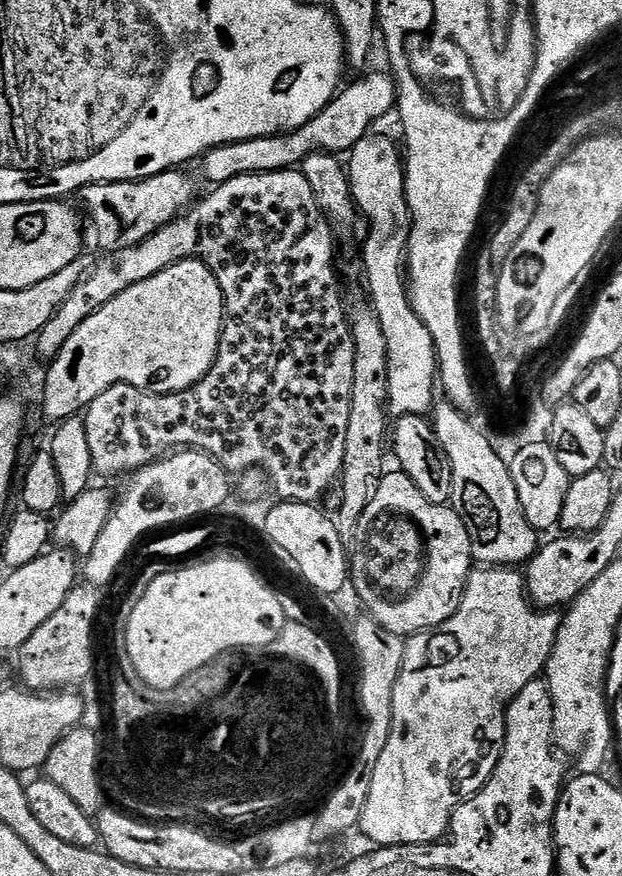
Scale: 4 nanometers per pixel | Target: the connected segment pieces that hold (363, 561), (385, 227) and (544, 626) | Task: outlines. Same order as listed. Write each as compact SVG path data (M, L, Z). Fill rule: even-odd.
M384 508L384 512L376 512L376 516L368 516L368 511L362 510L362 518L358 518L356 533L350 541L350 576L360 576L384 604L408 604L408 600L420 592L420 584L424 584L424 576L428 576L428 564L432 564L432 540L428 540L428 532L424 532L424 524L420 524L416 516L396 512L396 508Z
M375 136L356 143L356 147L350 153L352 164L350 160L348 173L348 181L352 183L352 201L356 203L359 215L369 220L368 241L364 244L364 274L368 278L368 292L372 295L371 309L382 322L382 334L386 334L388 402L391 411L393 413L396 411L397 417L427 417L432 412L434 401L438 396L438 365L434 338L430 338L430 330L426 330L422 318L418 318L418 314L412 309L410 288L406 283L406 225L410 220L408 197L404 195L406 164L399 147L396 149L390 141Z
M477 567L468 577L468 585L459 610L436 628L407 637L400 677L394 686L390 738L386 738L386 750L382 750L382 758L378 758L378 766L374 766L374 778L370 782L370 798L366 798L366 810L362 810L362 818L358 825L359 831L364 831L365 838L373 840L373 845L393 848L399 844L435 844L443 841L457 806L481 792L485 782L494 774L504 749L504 713L507 712L513 698L520 693L522 686L537 679L547 669L548 659L554 650L554 642L562 619L559 611L541 610L533 605L526 591L525 577L521 573L519 576L518 573L520 572L515 567Z

